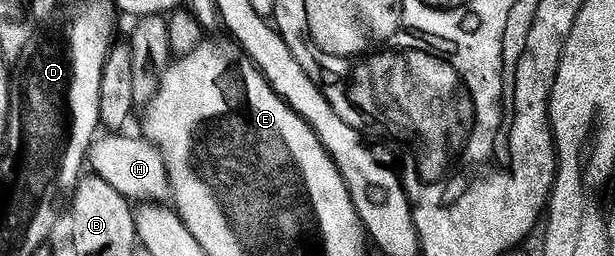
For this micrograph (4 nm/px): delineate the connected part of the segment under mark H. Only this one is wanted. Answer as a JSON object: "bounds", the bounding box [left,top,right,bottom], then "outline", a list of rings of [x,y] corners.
{"bounds":[87,135,170,202],"outline":[[[97,135],[88,148],[87,167],[132,202],[163,201],[169,195],[170,189],[168,171],[164,165],[162,154],[151,140],[145,140],[139,135],[136,135],[137,137],[124,135]]]}

